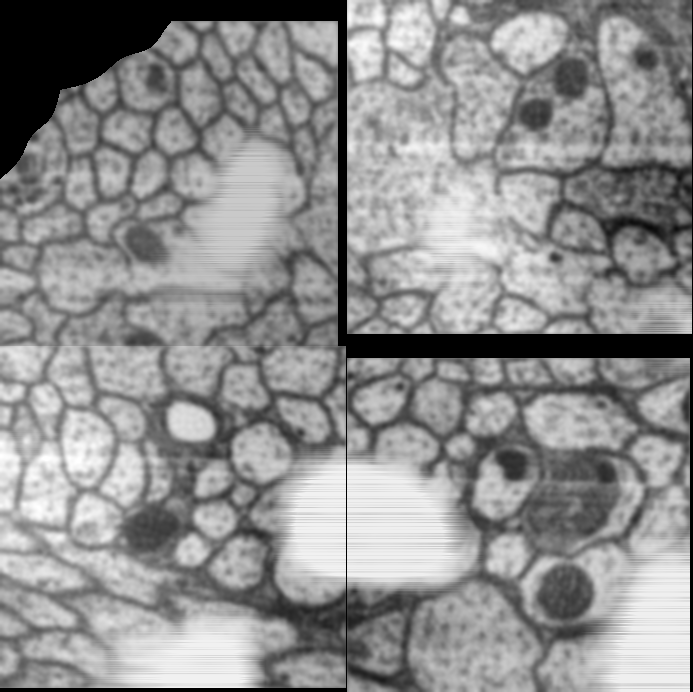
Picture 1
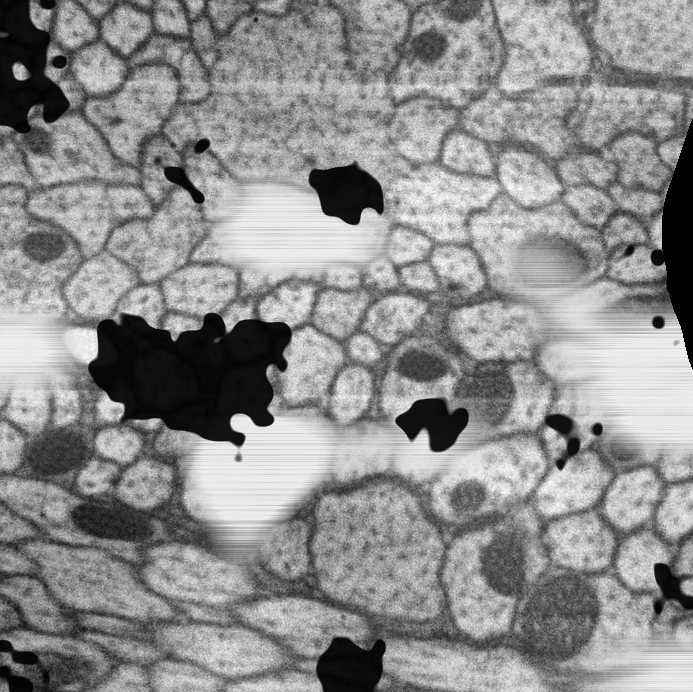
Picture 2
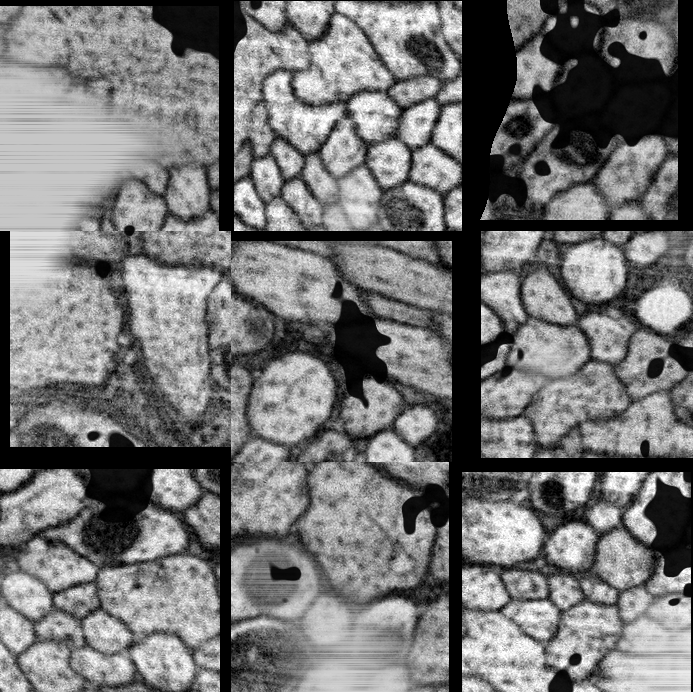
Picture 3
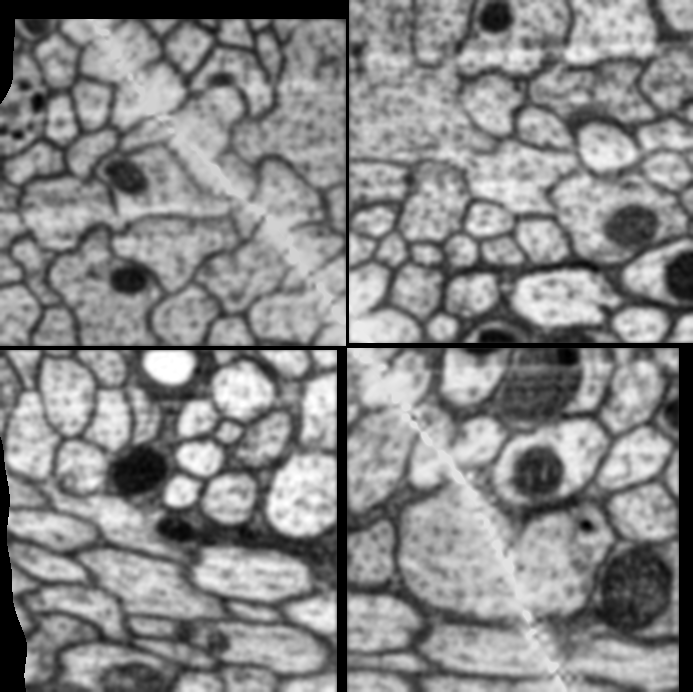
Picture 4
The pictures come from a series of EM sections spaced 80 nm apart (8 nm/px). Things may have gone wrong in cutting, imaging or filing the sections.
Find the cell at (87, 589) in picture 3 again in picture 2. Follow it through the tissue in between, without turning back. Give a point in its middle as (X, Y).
(624, 229)

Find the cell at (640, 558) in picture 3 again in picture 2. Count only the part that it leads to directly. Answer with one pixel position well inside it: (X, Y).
(339, 314)

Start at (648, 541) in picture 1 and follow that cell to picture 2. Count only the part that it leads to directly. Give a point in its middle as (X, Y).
(581, 413)

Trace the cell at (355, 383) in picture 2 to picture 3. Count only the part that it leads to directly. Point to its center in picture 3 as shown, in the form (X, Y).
(621, 476)

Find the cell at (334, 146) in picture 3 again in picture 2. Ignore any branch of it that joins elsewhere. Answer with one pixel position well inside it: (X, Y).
(127, 28)

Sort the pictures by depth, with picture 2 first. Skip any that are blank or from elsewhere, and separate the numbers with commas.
2, 4, 1, 3

